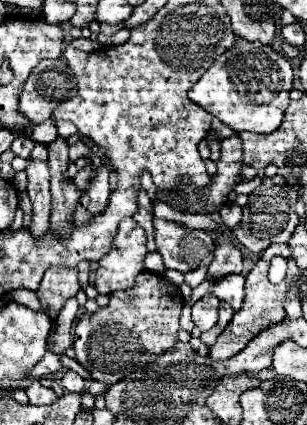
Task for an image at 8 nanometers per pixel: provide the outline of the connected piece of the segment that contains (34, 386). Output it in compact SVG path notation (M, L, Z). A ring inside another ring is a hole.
M34 380L34 382L26 388L26 396L28 396L30 404L38 404L38 406L42 406L42 404L52 404L52 402L58 400L56 392L54 392L52 388L44 388L38 380Z

